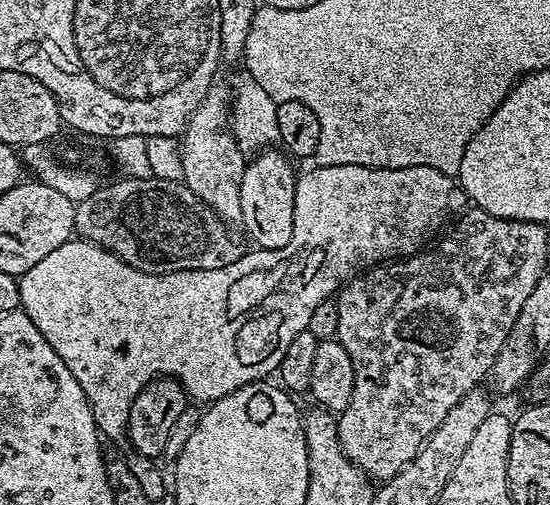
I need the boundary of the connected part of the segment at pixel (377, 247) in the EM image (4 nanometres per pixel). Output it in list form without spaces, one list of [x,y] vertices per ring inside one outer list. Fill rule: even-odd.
[[[338,164],[337,166],[313,165],[312,170],[302,173],[296,180],[296,195],[294,196],[294,233],[290,236],[290,244],[286,244],[277,250],[261,250],[252,248],[252,251],[241,253],[234,264],[226,264],[226,268],[210,268],[209,270],[183,270],[182,272],[170,272],[169,274],[147,274],[130,264],[126,264],[118,256],[110,251],[103,250],[101,246],[93,242],[83,240],[71,240],[54,249],[48,256],[35,264],[32,270],[25,272],[18,278],[20,283],[19,309],[30,320],[34,320],[34,328],[46,336],[46,344],[62,356],[66,368],[74,372],[74,380],[82,384],[82,392],[86,392],[86,400],[90,404],[90,412],[94,416],[96,429],[105,439],[112,442],[125,441],[128,432],[128,417],[130,416],[130,404],[134,404],[134,396],[142,392],[146,384],[150,384],[161,376],[175,378],[182,383],[191,401],[197,404],[211,404],[222,396],[234,392],[251,382],[263,382],[269,376],[275,375],[282,364],[282,356],[286,356],[286,348],[294,341],[298,332],[307,330],[310,324],[310,316],[322,300],[333,297],[347,282],[352,281],[357,274],[374,266],[379,266],[389,260],[411,258],[420,253],[426,244],[431,243],[436,233],[444,226],[448,217],[459,215],[469,205],[468,196],[460,187],[459,181],[453,175],[446,172],[438,172],[438,168],[426,168],[425,166],[411,166],[410,168],[398,168],[397,170],[383,170],[373,166],[359,166],[358,164]],[[48,268],[48,274],[43,270]]]

